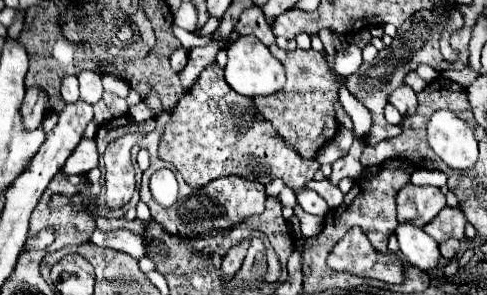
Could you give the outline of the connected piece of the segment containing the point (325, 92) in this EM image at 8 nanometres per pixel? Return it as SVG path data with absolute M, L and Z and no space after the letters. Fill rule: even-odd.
M270 45L270 51L276 59L284 63L288 79L280 93L268 97L254 97L254 103L258 111L266 117L266 121L270 121L276 127L278 135L286 141L290 149L294 149L302 159L314 159L316 153L336 137L338 119L334 103L338 101L338 89L344 83L344 79L340 75L332 75L332 71L328 71L326 57L314 49L308 51L296 49L288 53L278 45ZM302 69L306 69L310 77L304 79Z

